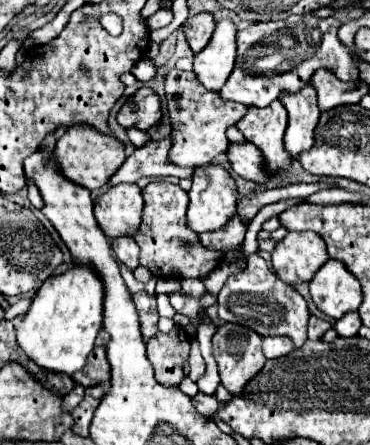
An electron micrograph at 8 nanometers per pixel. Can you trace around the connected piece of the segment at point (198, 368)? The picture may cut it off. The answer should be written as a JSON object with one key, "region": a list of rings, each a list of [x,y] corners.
{"region":[[[192,341],[192,355],[190,355],[190,373],[188,373],[188,377],[196,383],[204,375],[204,371],[206,371],[206,363],[204,363],[204,359],[200,355],[198,341]]]}

